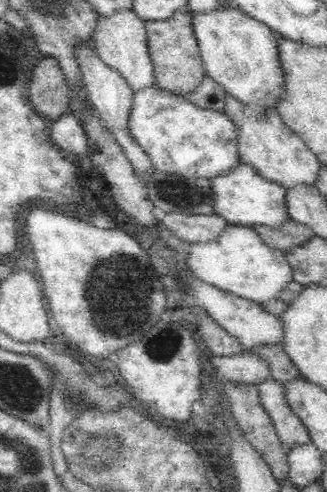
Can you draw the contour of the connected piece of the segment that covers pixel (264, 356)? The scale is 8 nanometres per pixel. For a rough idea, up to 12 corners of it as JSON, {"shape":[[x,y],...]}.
{"shape":[[276,342],[248,346],[246,354],[268,362],[272,380],[300,372]]}

